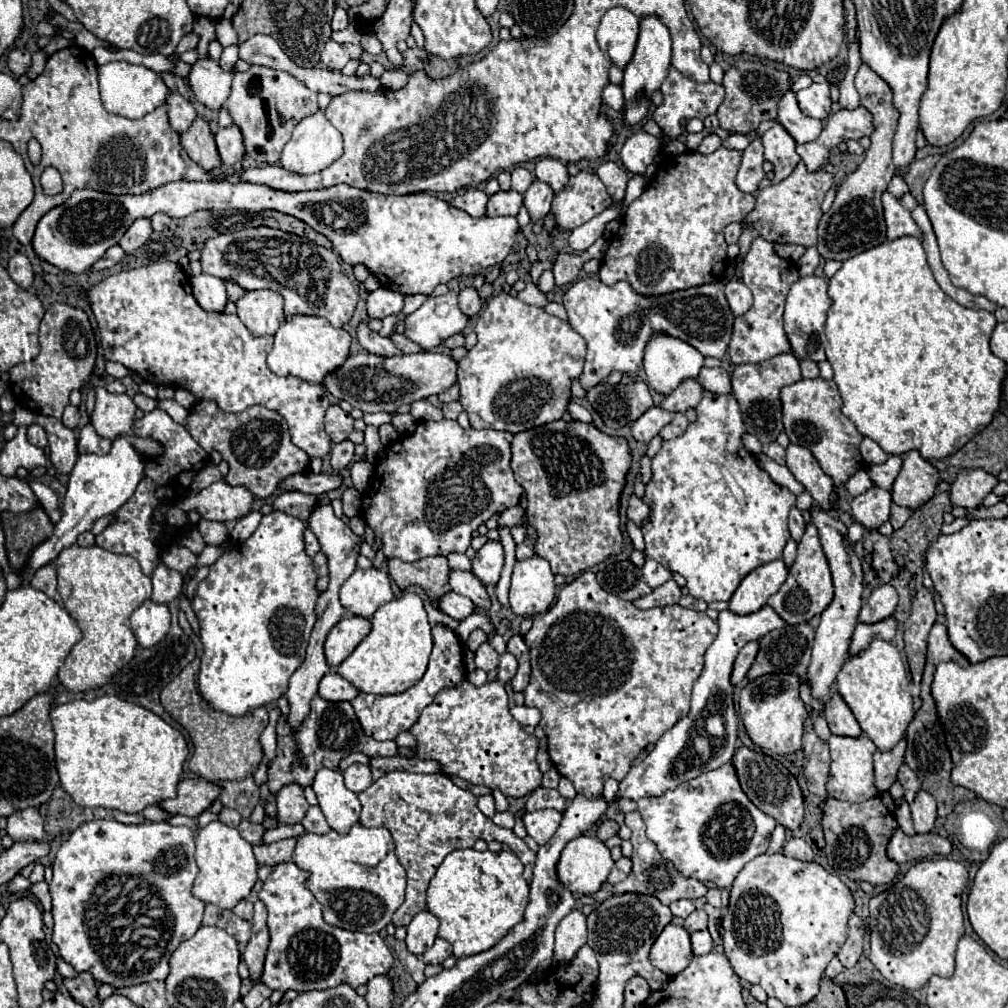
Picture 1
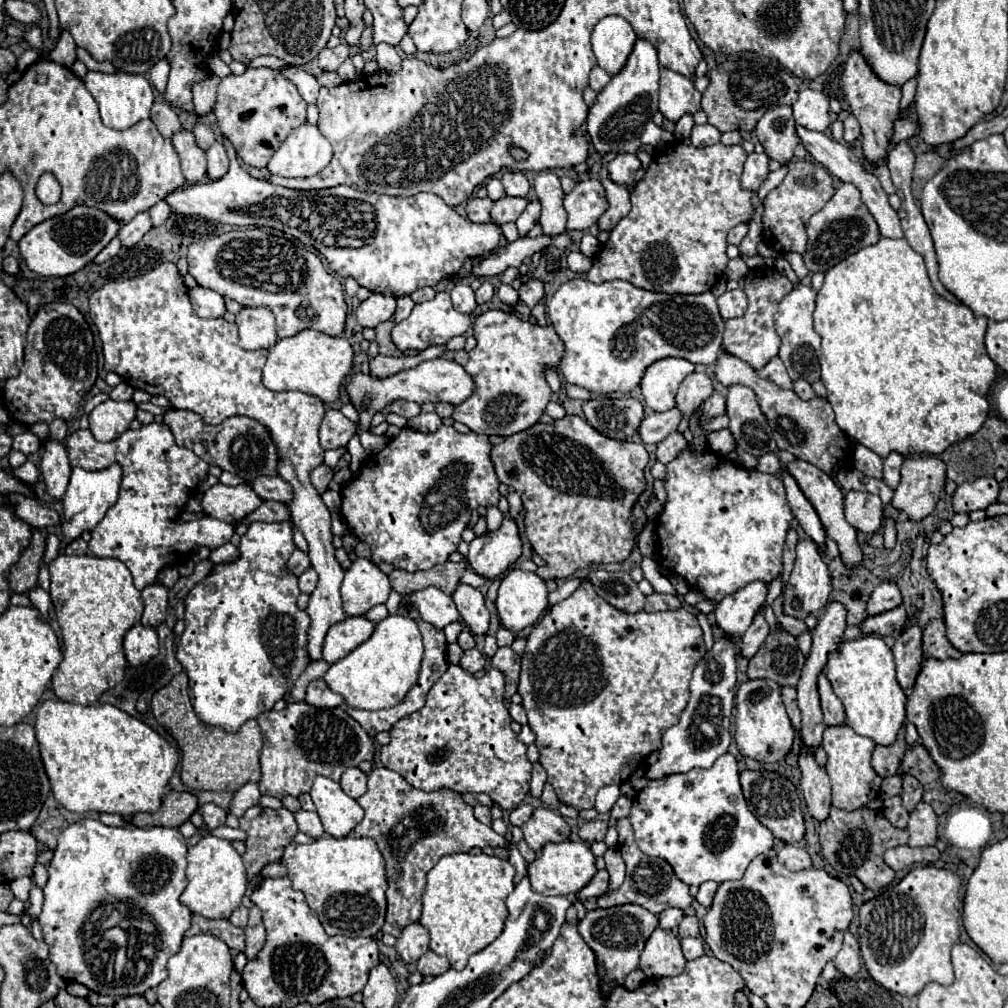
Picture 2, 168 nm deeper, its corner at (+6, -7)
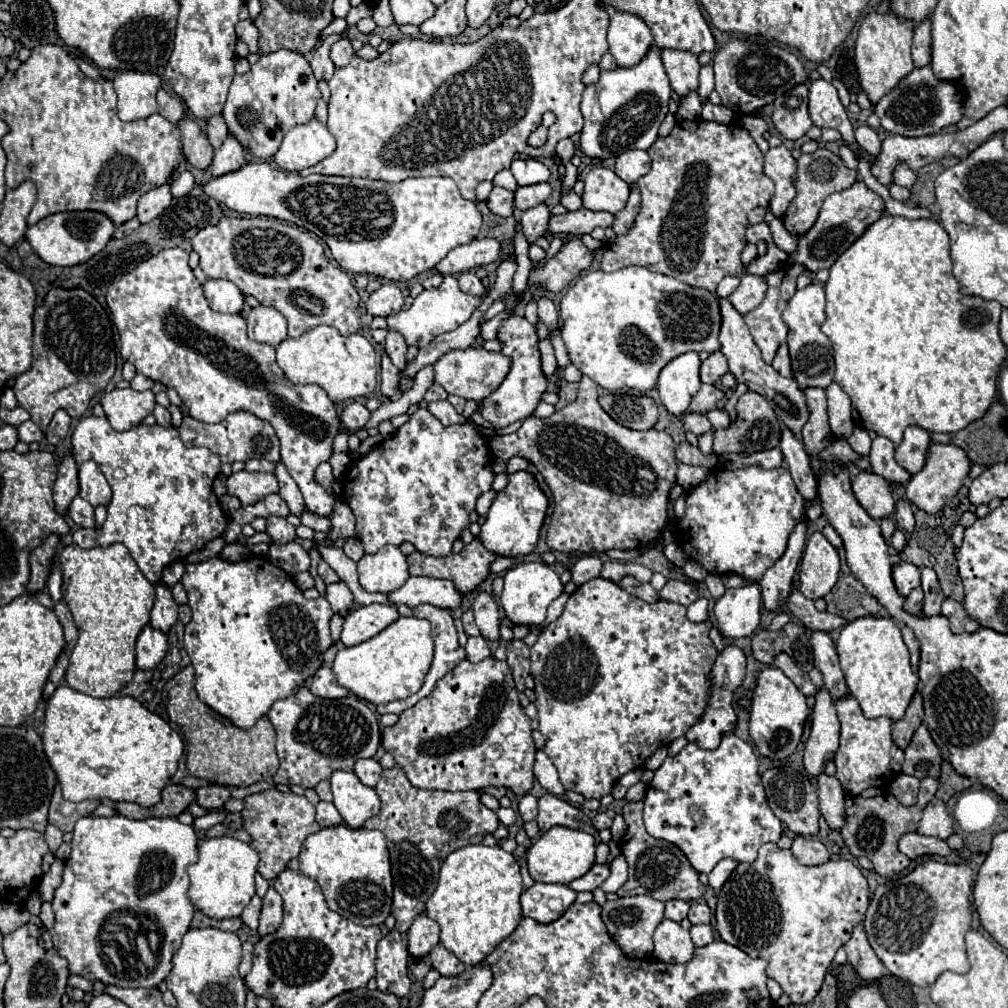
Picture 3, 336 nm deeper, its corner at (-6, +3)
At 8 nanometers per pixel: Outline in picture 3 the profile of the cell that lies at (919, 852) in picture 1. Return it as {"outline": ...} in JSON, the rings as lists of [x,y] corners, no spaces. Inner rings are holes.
{"outline":[[[904,834],[898,842],[898,848],[902,854],[906,854],[908,858],[916,858],[916,856],[948,856],[952,850],[944,840],[938,838],[928,838],[922,834]]]}

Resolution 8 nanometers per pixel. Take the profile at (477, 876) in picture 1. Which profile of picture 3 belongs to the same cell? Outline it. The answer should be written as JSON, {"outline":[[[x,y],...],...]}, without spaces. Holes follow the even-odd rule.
{"outline":[[[464,846],[452,852],[440,870],[438,886],[426,902],[426,914],[442,928],[440,944],[468,966],[480,964],[522,920],[520,894],[524,892],[520,866],[500,846]]]}

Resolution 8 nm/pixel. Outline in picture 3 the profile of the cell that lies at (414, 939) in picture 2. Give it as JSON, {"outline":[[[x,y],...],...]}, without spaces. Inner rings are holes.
{"outline":[[[426,914],[416,916],[416,920],[412,922],[412,926],[406,932],[406,936],[408,936],[408,952],[414,958],[422,958],[422,956],[430,954],[430,950],[438,944],[438,934],[440,934],[438,922],[434,922]]]}

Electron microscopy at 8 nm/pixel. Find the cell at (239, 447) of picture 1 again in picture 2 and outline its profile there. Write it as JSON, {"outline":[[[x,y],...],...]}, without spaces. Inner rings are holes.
{"outline":[[[170,410],[164,414],[164,424],[172,430],[176,444],[190,448],[196,456],[204,458],[208,464],[216,464],[222,470],[228,470],[248,484],[258,476],[276,476],[278,474],[278,450],[270,438],[270,432],[260,422],[248,416],[232,416],[218,426],[206,424],[196,412],[190,410]]]}

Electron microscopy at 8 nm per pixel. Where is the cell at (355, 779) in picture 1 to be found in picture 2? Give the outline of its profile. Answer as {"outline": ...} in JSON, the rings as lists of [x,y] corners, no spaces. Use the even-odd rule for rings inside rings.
{"outline":[[[348,768],[340,778],[340,786],[350,798],[360,798],[366,792],[366,774],[360,768]]]}

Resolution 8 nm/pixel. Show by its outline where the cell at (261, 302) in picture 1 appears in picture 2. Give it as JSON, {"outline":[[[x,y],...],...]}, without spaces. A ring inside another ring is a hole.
{"outline":[[[242,308],[236,314],[236,326],[244,350],[270,348],[278,340],[274,314],[268,308]]]}

